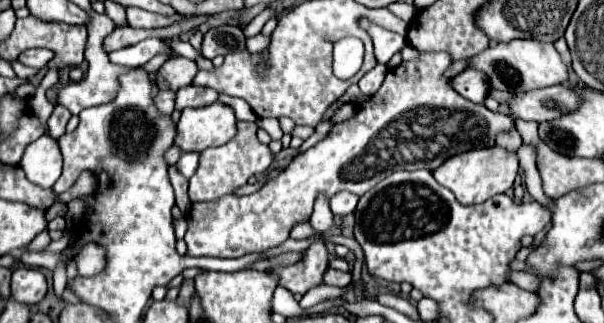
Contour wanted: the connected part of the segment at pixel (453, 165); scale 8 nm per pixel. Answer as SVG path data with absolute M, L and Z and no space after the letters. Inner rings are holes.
M488 146L488 148L474 148L464 154L456 154L448 158L432 174L442 186L454 192L460 204L482 204L496 194L508 192L514 186L518 170L520 166L518 166L516 152L508 152L506 148L500 148L500 146Z

